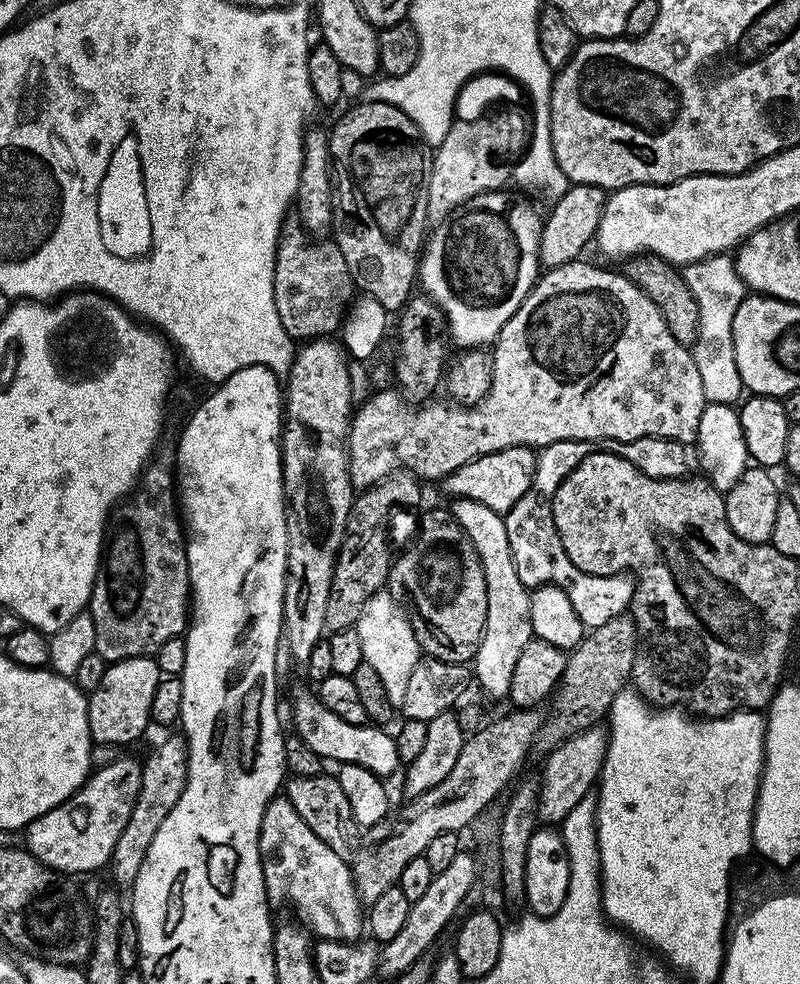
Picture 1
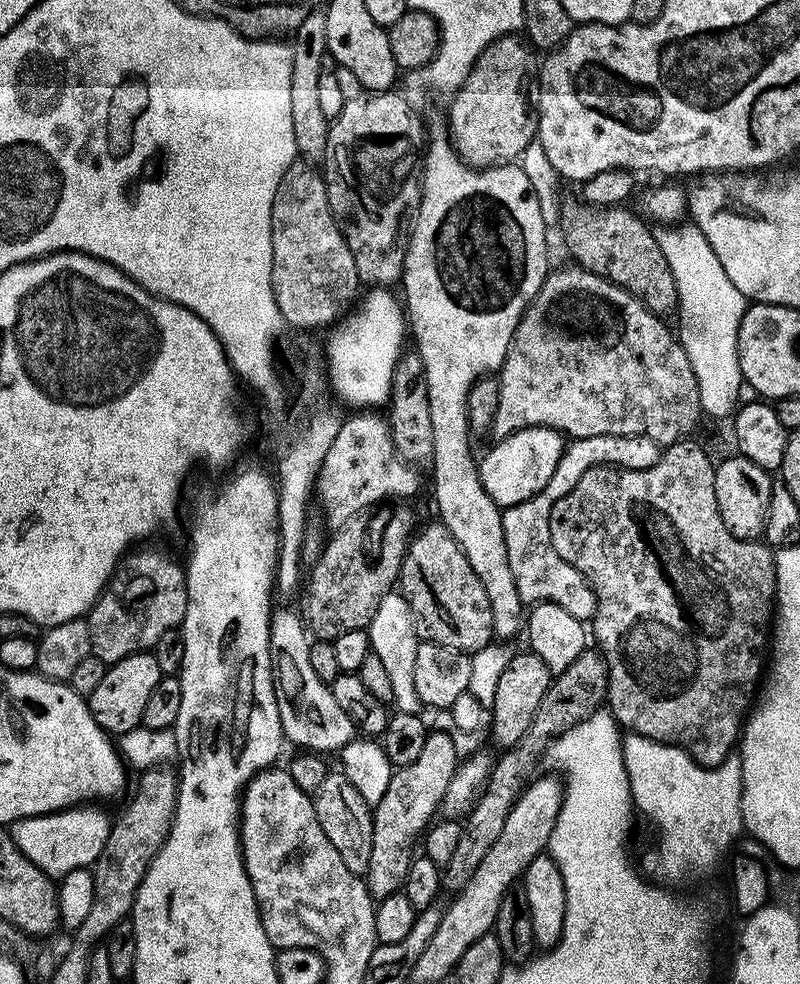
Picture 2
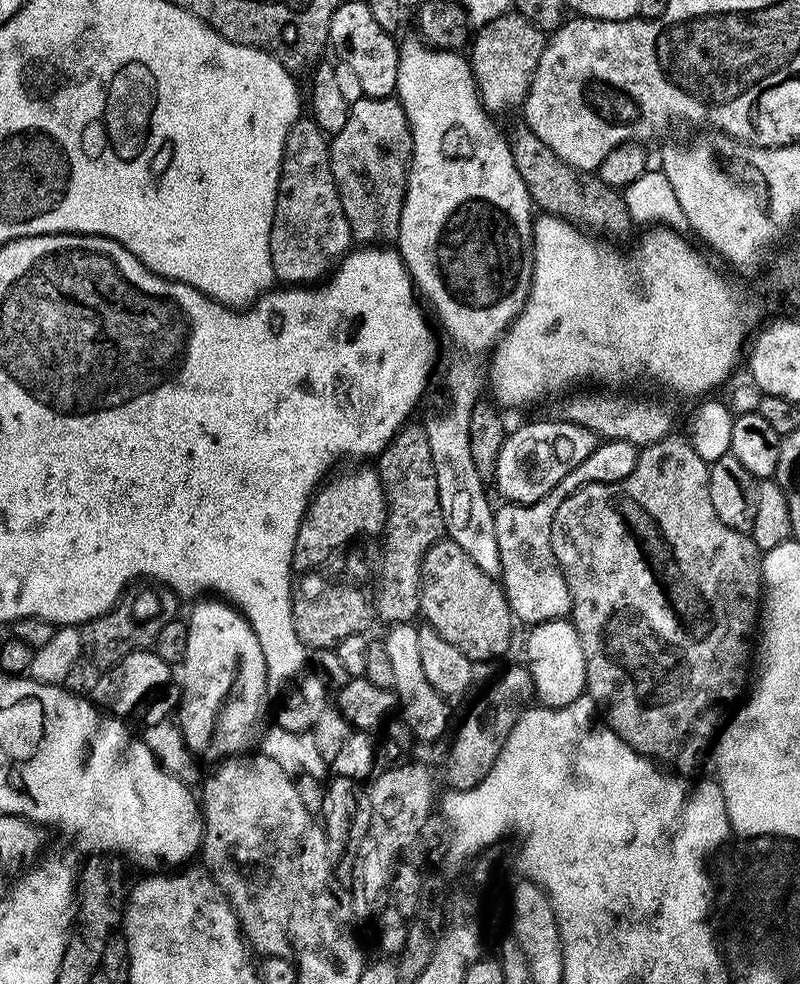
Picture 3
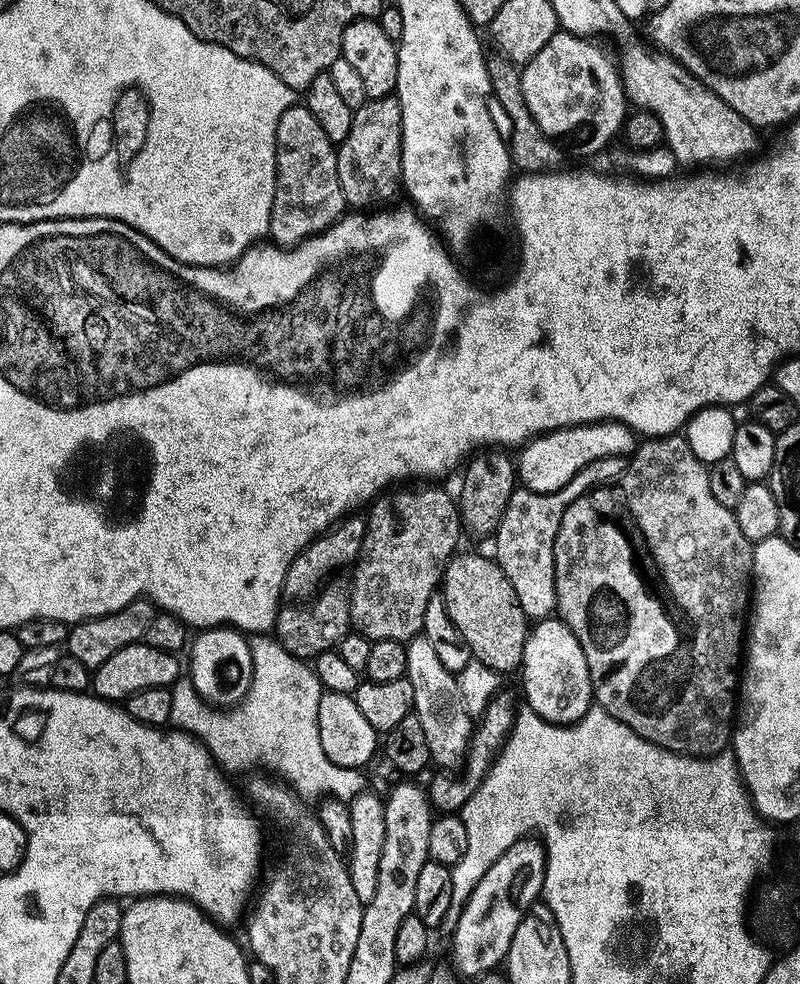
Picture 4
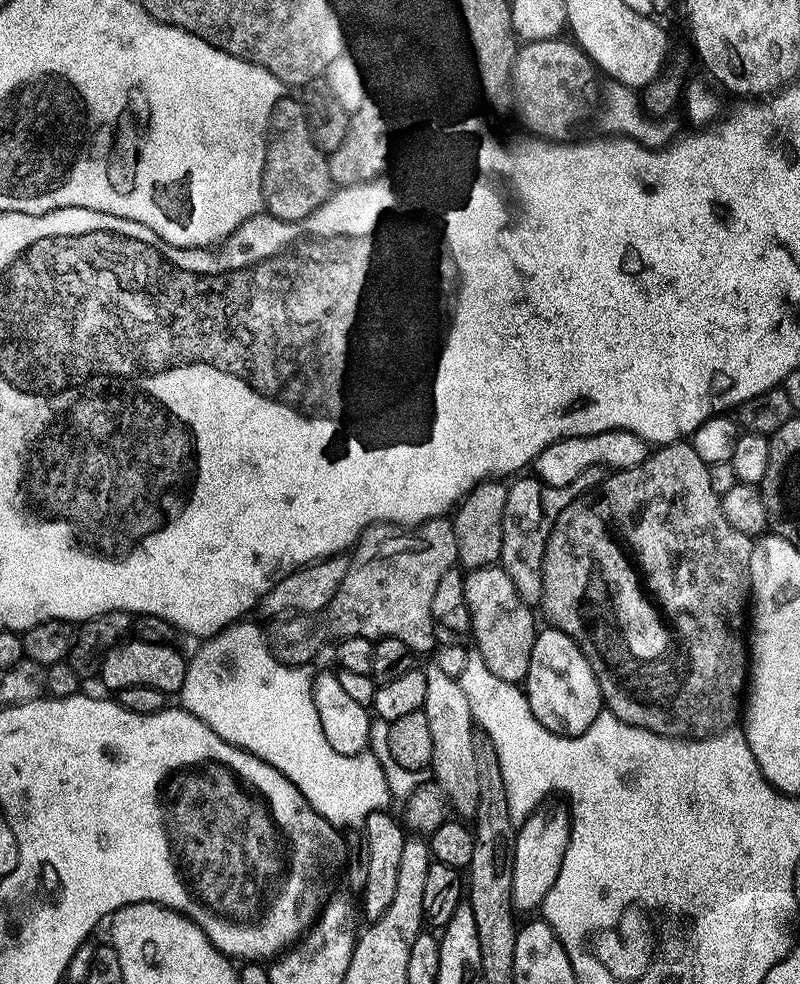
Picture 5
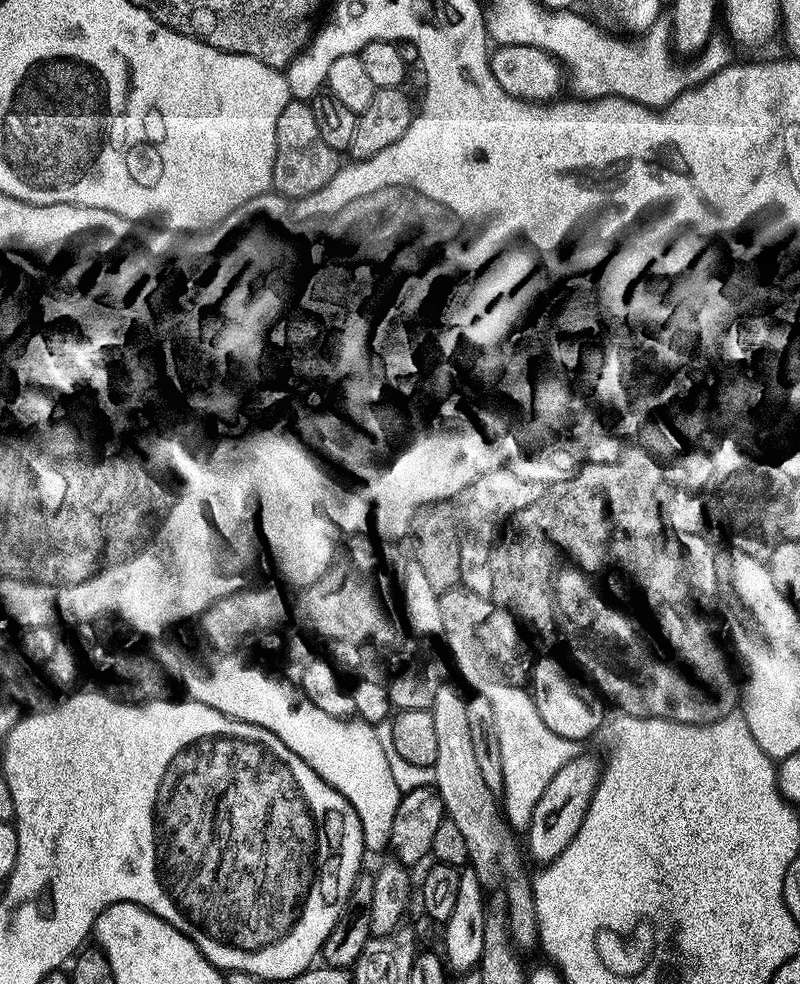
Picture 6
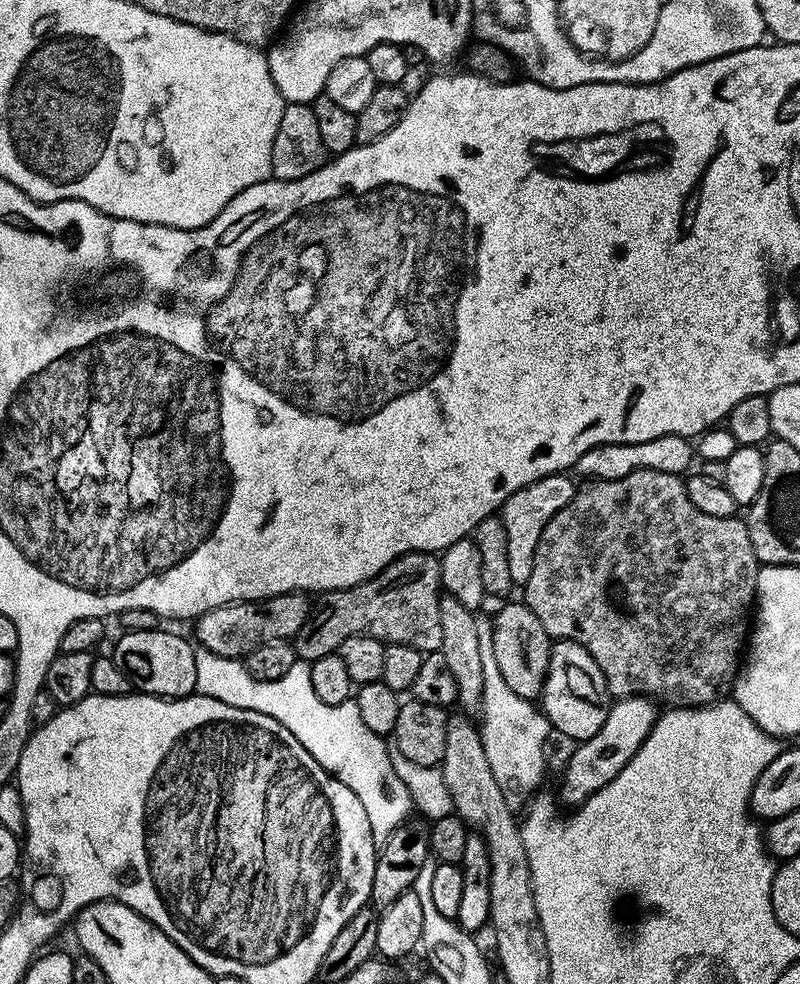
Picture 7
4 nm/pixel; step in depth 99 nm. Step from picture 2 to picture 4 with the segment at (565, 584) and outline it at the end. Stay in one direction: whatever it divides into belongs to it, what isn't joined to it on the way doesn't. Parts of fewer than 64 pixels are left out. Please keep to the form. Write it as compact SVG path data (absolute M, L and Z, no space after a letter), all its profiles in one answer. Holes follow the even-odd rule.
M623 456L598 458L598 462L590 462L590 466L578 470L578 474L574 474L574 478L570 478L570 482L562 486L562 490L538 494L520 486L510 494L510 502L506 502L502 522L494 533L494 541L496 540L494 559L506 574L506 578L510 578L510 586L514 586L518 606L522 606L529 621L547 620L556 610L554 538L558 534L562 514L566 514L566 506L570 506L574 498L578 498L591 488L611 485L623 476L625 463Z

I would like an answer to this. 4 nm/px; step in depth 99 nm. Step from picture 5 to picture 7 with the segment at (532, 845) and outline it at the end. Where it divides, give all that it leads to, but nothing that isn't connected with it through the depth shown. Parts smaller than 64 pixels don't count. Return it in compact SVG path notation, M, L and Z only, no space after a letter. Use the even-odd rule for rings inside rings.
M637 694L617 699L609 707L602 730L598 730L598 734L588 740L579 741L573 747L576 749L564 768L564 781L560 784L561 801L564 799L571 806L579 806L598 790L605 788L623 770L630 758L634 758L634 754L644 745L644 739L656 725L658 711L656 712L652 704L655 703L649 697Z

